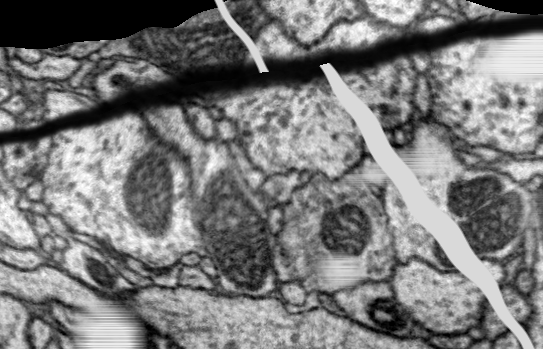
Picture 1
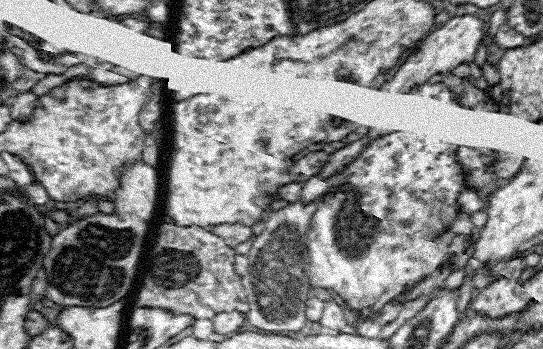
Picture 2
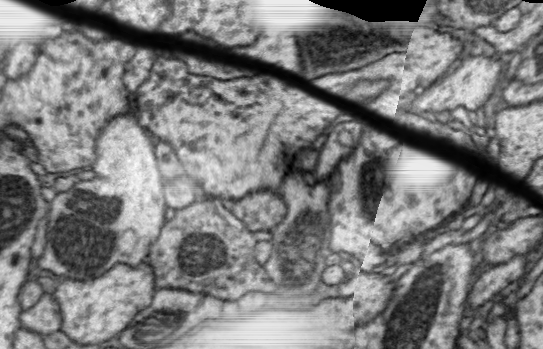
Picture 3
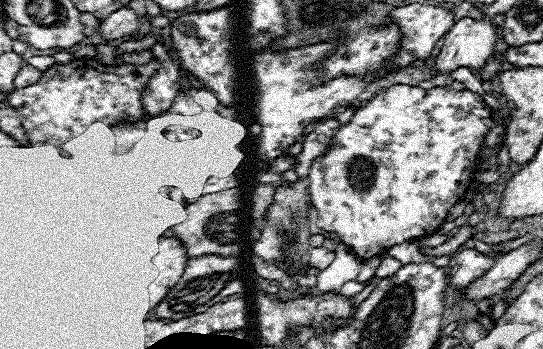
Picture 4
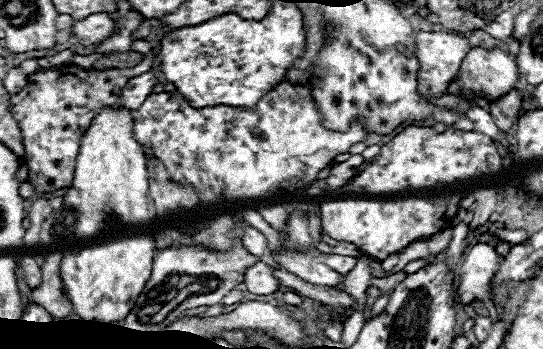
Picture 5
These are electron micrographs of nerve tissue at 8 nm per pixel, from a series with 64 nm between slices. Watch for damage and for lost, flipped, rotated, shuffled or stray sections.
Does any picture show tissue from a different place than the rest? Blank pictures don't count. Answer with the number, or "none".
none

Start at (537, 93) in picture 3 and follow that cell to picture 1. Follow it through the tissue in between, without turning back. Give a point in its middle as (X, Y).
(15, 104)

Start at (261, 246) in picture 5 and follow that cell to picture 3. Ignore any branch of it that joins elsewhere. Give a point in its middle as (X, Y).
(263, 251)

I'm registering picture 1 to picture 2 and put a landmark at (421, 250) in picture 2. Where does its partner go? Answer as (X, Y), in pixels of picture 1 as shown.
(92, 217)

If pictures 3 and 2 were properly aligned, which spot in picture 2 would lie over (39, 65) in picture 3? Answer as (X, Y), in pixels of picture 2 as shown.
(41, 106)

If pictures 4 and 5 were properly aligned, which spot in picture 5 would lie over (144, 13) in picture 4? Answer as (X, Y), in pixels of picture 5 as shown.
(128, 23)

